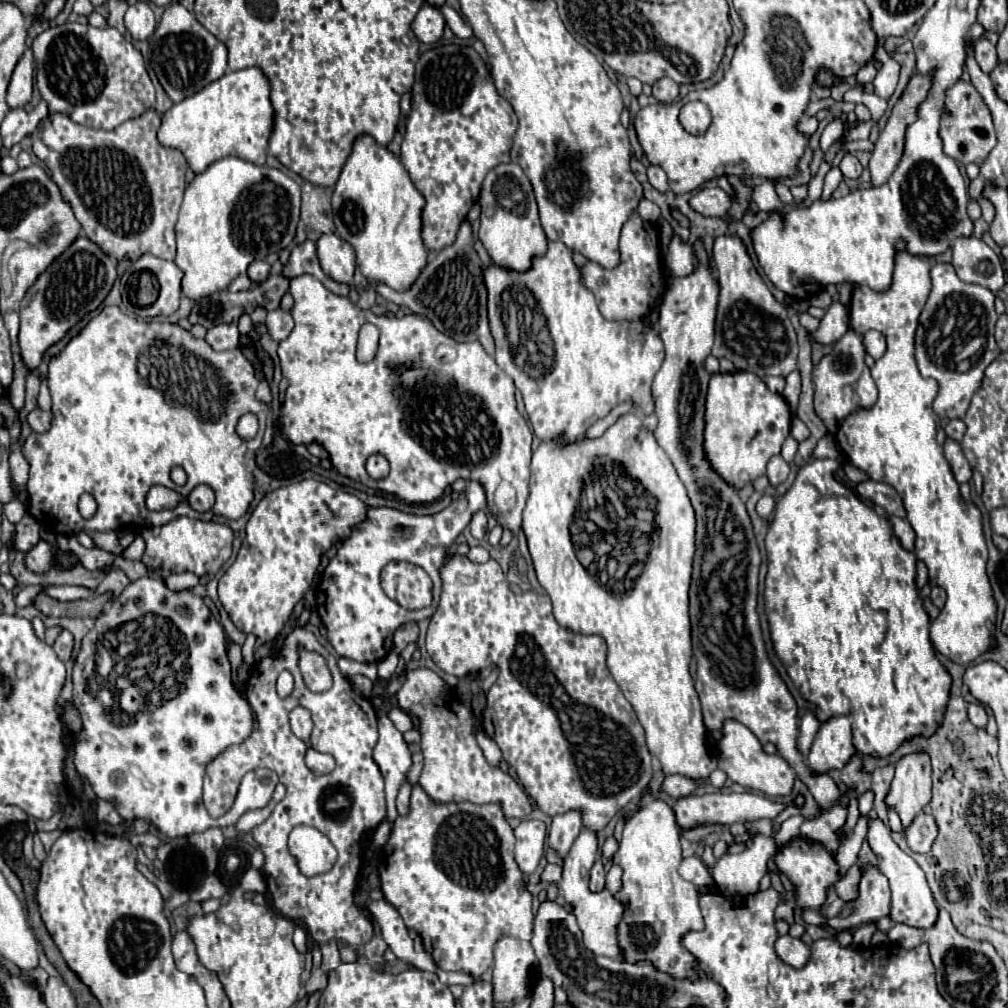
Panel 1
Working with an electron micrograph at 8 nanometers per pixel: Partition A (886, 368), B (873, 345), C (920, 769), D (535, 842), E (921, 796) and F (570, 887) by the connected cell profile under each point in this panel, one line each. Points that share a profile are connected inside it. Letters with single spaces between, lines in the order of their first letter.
A
B
C E
D
F

